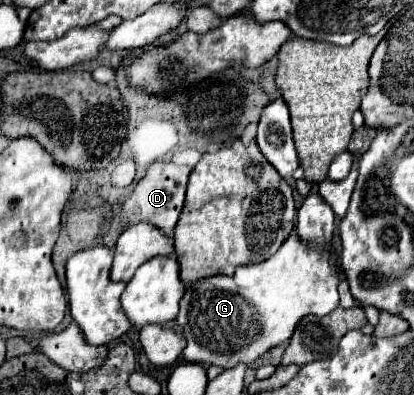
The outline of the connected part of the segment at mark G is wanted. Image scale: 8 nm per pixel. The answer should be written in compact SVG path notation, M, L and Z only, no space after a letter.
M295 233L283 243L283 247L269 257L265 263L237 267L233 277L215 275L191 283L181 299L181 309L177 315L177 323L183 327L187 337L187 347L183 351L185 361L201 363L201 365L219 365L223 369L235 367L235 363L251 365L269 349L291 339L299 321L307 315L327 315L339 305L339 275L335 263L331 263L335 255L335 247L311 247L311 243L303 243Z

